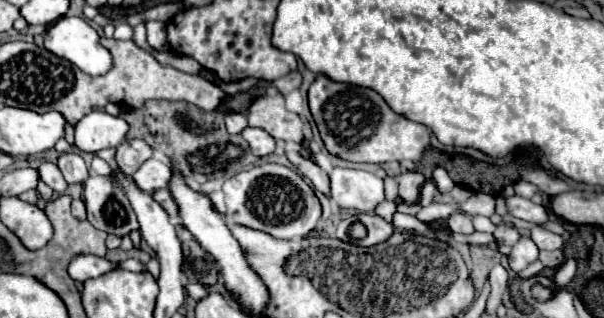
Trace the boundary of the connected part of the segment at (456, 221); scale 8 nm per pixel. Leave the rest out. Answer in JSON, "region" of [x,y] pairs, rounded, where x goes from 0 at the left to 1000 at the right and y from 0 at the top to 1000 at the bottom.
{"region":[[[750,670],[743,689],[740,689],[740,708],[747,726],[753,733],[767,733],[767,739],[780,739],[786,720],[783,720],[783,701],[780,701],[780,682],[770,676],[770,670]]]}

